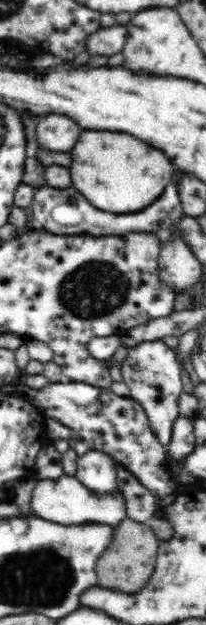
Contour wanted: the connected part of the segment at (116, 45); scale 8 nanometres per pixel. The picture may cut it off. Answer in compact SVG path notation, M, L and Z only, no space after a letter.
M121 25L101 27L85 42L84 51L89 56L111 56L123 50L126 42L126 28Z

